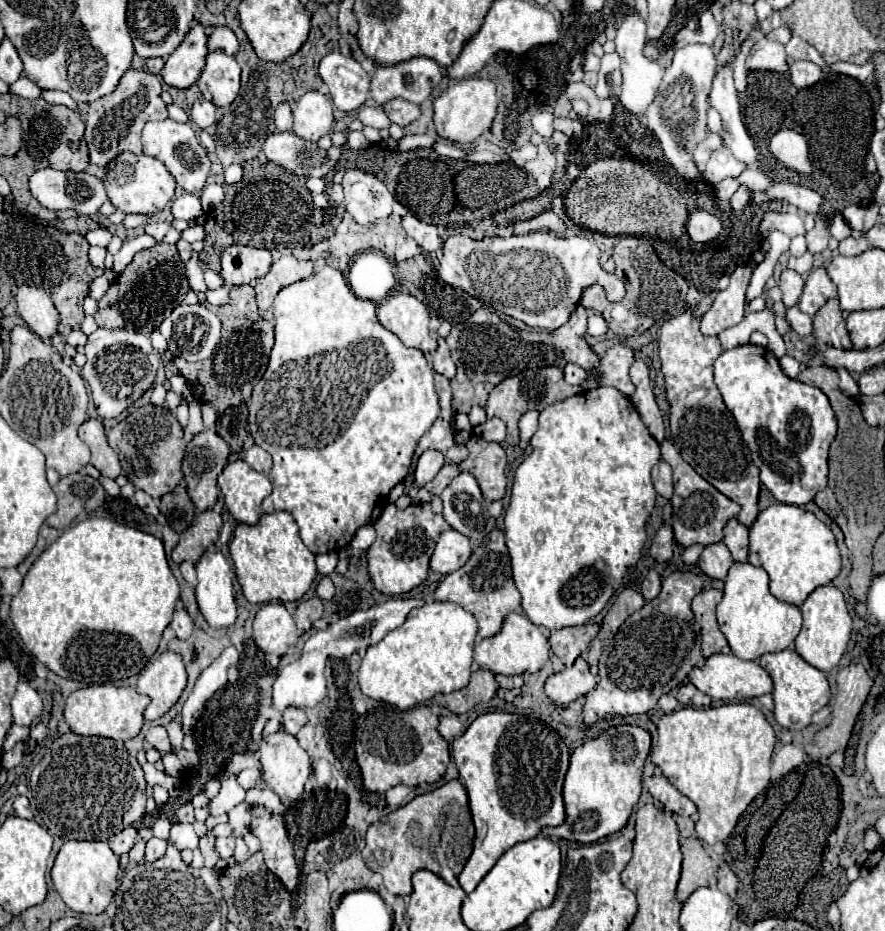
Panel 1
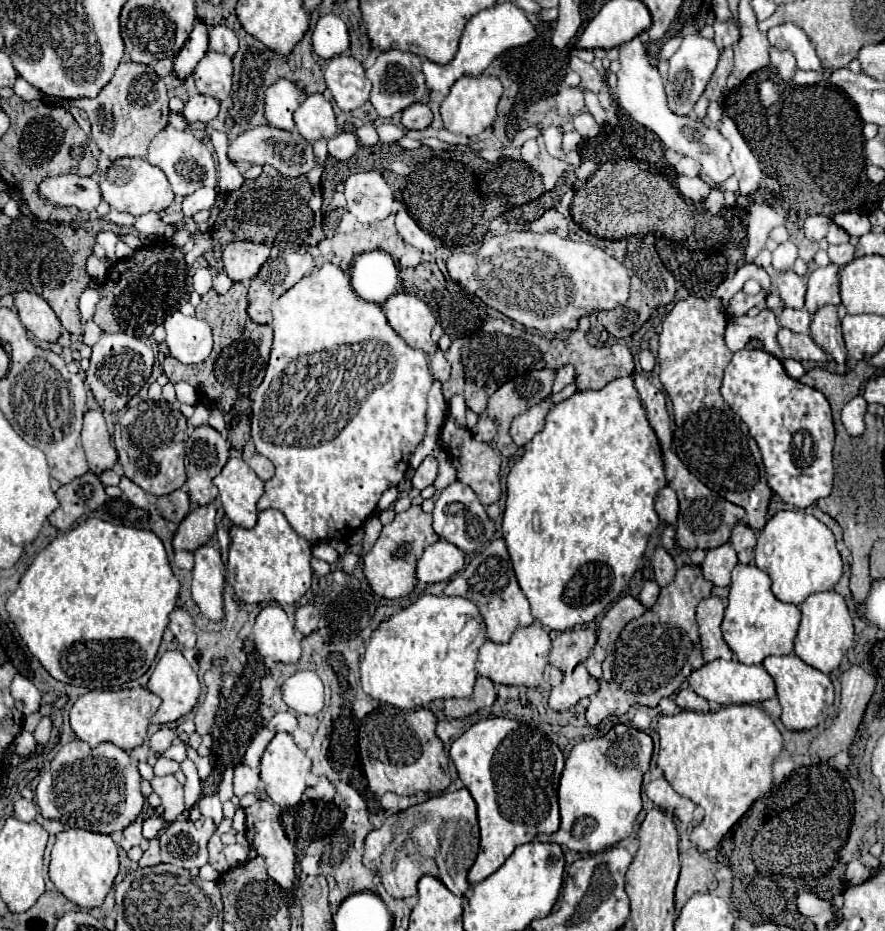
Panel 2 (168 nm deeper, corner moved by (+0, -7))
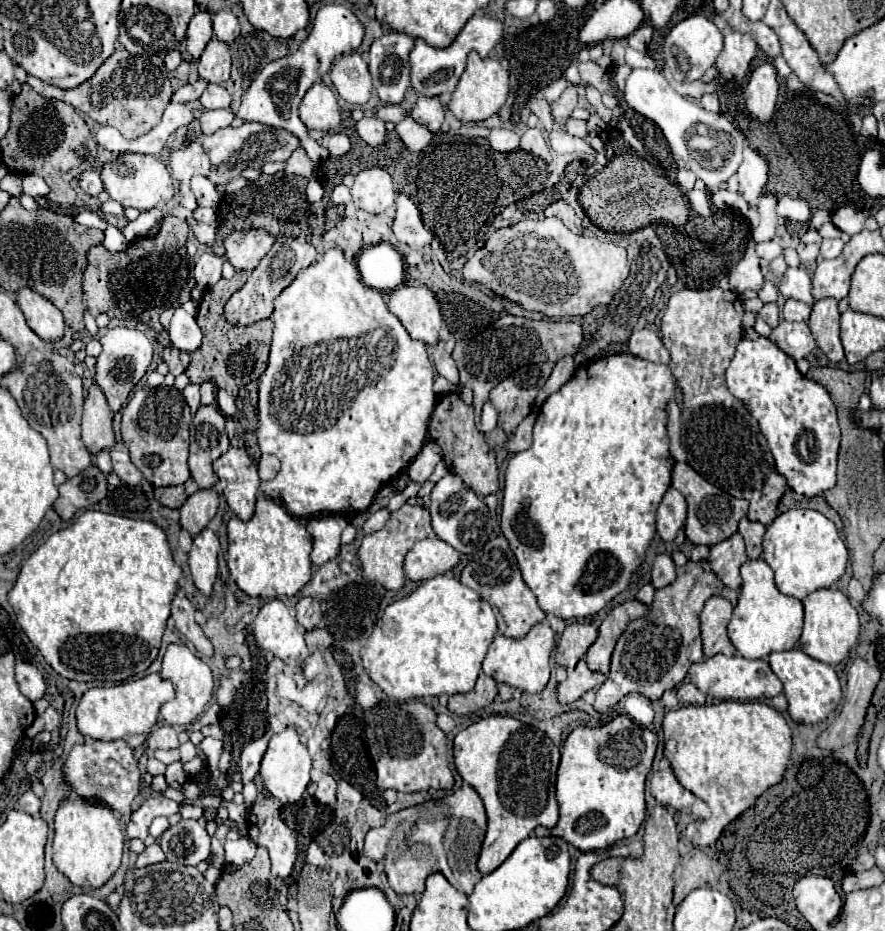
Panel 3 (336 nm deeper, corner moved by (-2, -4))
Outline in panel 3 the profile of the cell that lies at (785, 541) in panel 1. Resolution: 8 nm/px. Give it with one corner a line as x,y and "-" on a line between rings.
787,510
767,526
763,536
763,560
775,572
777,588
795,598
805,598
815,590
833,586
847,568
847,548
835,524
817,510

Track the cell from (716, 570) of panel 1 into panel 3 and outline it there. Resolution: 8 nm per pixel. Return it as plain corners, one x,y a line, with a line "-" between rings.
737,532
731,538
715,544
709,554
709,564
713,572
721,578
721,582
729,588
739,588
741,586
741,576
739,568
743,562
747,562
747,552
745,552
745,542
743,536

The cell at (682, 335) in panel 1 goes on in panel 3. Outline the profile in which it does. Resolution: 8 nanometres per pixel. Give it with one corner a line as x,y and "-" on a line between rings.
679,290
669,302
661,320
661,338
671,352
671,370
683,392
681,444
687,452
687,464
711,484
723,488
735,498
751,502
749,520
771,524
777,504
785,494
787,482
775,470
773,454
757,420
745,404
735,398
725,384
725,370
743,338
741,298
731,290

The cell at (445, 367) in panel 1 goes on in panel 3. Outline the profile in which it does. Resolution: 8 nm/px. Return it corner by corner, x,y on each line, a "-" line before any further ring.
437,344
437,348
435,348
435,352
433,352
433,362
435,362
437,372
439,372
443,378
447,378
451,384
459,386
457,364
455,364
455,360
451,358
451,354
447,354
445,348
441,348
439,344

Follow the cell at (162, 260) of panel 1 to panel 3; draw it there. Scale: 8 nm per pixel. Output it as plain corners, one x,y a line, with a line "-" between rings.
169,216
157,238
137,238
121,252
109,252
101,244
89,248
87,270
83,274
85,304
91,316
109,314
109,318
137,320
147,326
155,326
161,312
167,308
179,308
191,300
195,286
189,254
185,248
189,236
187,222

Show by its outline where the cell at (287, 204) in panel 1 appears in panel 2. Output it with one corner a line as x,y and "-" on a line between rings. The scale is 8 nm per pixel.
261,173
253,181
245,181
237,191
229,193
225,199
223,209
219,211
213,227
211,227
211,239
213,247
203,255
215,271
223,271
221,253
227,243
233,241
251,241
251,243
267,243
267,245
293,245
293,243
307,243
317,245
321,239
325,239
325,233
321,229
321,217
317,217
311,207
311,183
305,177
289,179
289,177
269,177

